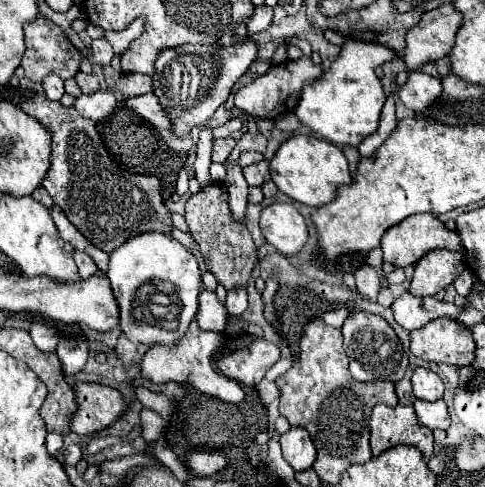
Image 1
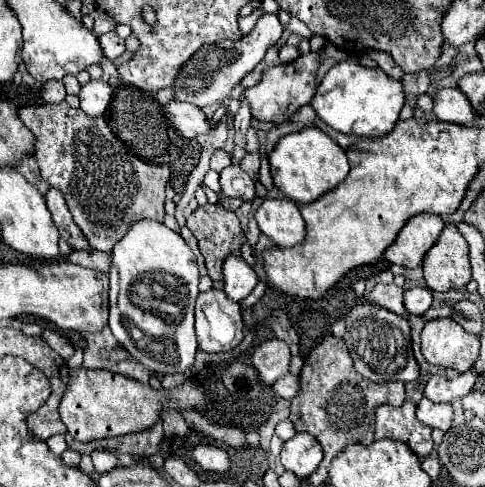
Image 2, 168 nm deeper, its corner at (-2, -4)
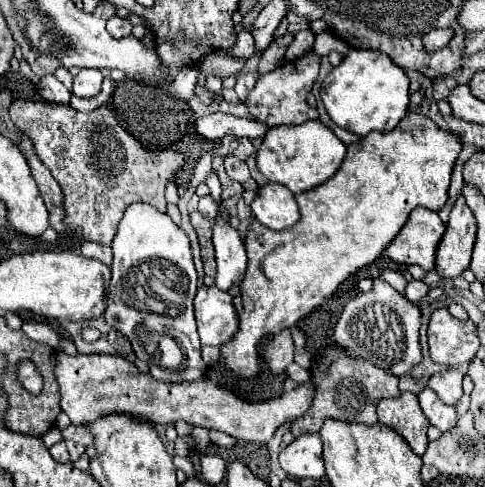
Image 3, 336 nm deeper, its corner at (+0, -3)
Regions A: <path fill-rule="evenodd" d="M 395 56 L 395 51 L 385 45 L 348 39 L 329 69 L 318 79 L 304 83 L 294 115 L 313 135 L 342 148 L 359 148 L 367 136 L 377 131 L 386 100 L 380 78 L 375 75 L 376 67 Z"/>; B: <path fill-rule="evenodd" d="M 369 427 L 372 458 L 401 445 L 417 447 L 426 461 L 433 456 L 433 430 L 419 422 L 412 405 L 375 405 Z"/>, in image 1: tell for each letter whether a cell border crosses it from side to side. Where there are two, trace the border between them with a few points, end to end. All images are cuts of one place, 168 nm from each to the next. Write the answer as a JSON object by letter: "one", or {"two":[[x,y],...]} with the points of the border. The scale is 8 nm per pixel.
{"A":"one","B":"one"}

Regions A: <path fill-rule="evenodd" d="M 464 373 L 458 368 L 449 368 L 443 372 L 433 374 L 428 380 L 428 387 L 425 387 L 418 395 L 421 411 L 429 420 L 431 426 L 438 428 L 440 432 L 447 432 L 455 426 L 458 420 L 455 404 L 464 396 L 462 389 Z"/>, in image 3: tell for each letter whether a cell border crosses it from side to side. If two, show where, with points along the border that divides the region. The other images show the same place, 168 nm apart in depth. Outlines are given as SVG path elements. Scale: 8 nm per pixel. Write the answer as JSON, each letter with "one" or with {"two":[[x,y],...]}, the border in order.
{"A":{"two":[[427,387],[430,387],[442,401],[454,405]]}}

